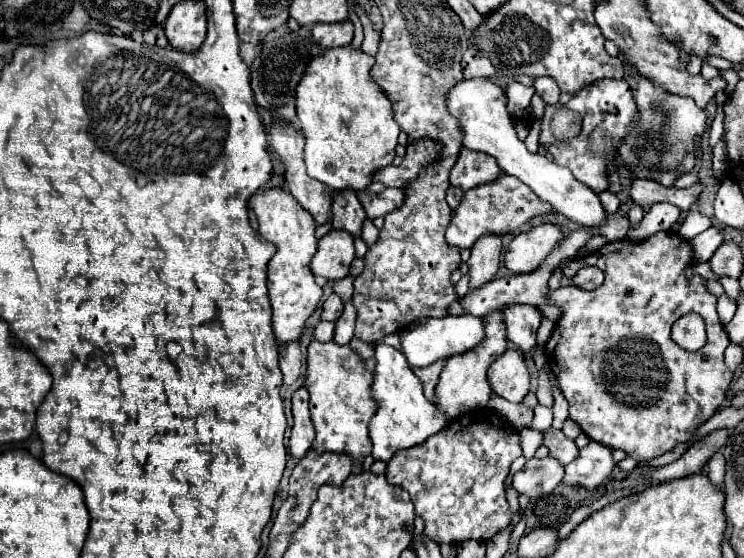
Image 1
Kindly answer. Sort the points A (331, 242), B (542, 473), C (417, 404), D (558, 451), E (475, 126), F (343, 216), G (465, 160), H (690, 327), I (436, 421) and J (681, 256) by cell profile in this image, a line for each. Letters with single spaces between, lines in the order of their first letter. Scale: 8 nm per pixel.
A
B
C I
D
E
F
G
H
J

